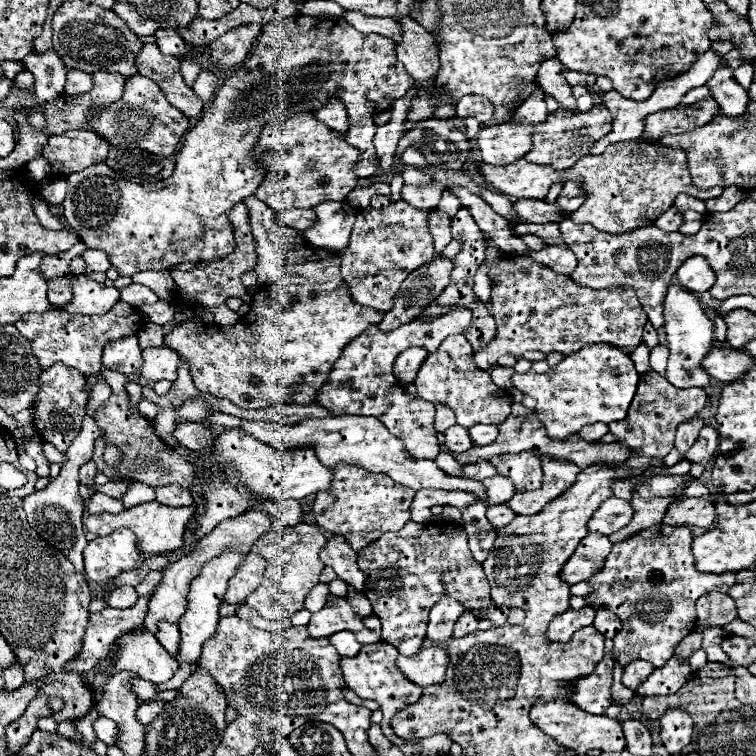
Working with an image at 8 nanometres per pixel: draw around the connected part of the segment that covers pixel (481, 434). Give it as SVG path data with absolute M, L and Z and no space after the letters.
M474 425L474 427L470 427L468 429L468 435L472 437L472 443L474 445L488 445L488 443L492 443L494 439L496 439L496 435L498 435L498 429L496 429L496 425Z

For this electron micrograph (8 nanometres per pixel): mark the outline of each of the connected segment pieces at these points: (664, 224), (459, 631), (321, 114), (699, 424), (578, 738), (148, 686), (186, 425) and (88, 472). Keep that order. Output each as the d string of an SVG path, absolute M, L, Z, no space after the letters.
M672 205L670 209L666 209L658 219L656 219L656 227L662 231L678 231L678 227L684 223L682 213Z
M466 611L464 617L458 619L458 623L456 623L456 627L454 627L454 635L456 635L456 637L464 637L464 635L474 633L474 631L478 631L478 619L476 619L472 613Z
M332 99L328 105L324 105L318 113L316 113L316 119L322 121L326 127L330 127L332 131L338 131L338 133L346 133L350 121L348 121L348 115L346 115L346 109L342 105L342 101L338 99Z
M700 415L694 417L692 421L684 421L684 425L680 425L680 429L678 429L678 433L676 433L676 443L674 443L674 447L684 455L684 453L692 447L692 443L696 443L698 431L700 431L704 425L706 425L706 421L704 421Z
M556 699L556 701L536 701L530 719L536 727L540 727L546 735L554 737L558 745L564 745L566 749L572 749L576 753L586 753L590 749L600 749L600 751L624 751L626 739L622 733L622 725L616 719L610 719L606 715L592 715L570 701Z
M144 679L132 681L132 691L138 695L140 701L148 701L148 699L152 699L152 697L158 693L158 691L154 689L154 683L144 681Z
M190 421L178 423L176 429L172 431L172 437L182 447L192 449L192 451L202 451L202 449L208 449L212 445L212 433L202 423L190 423Z
M94 461L86 463L80 467L80 483L86 485L86 487L92 487L94 485L94 475L96 475L96 465Z

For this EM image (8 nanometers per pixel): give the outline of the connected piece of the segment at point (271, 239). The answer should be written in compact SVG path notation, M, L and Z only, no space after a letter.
M254 195L246 197L242 203L248 207L248 219L256 241L258 263L254 267L254 273L256 273L258 285L274 283L282 277L280 267L288 247L300 243L300 233L294 229L282 227L274 211Z

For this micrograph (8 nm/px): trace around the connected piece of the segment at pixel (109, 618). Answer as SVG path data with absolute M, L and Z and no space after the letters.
M138 597L136 605L130 609L106 607L100 613L92 613L86 635L84 635L82 651L74 661L66 665L66 669L76 671L76 673L92 671L96 667L96 661L100 661L104 653L108 653L116 637L120 637L122 633L128 633L130 629L142 627L148 601L150 597Z

